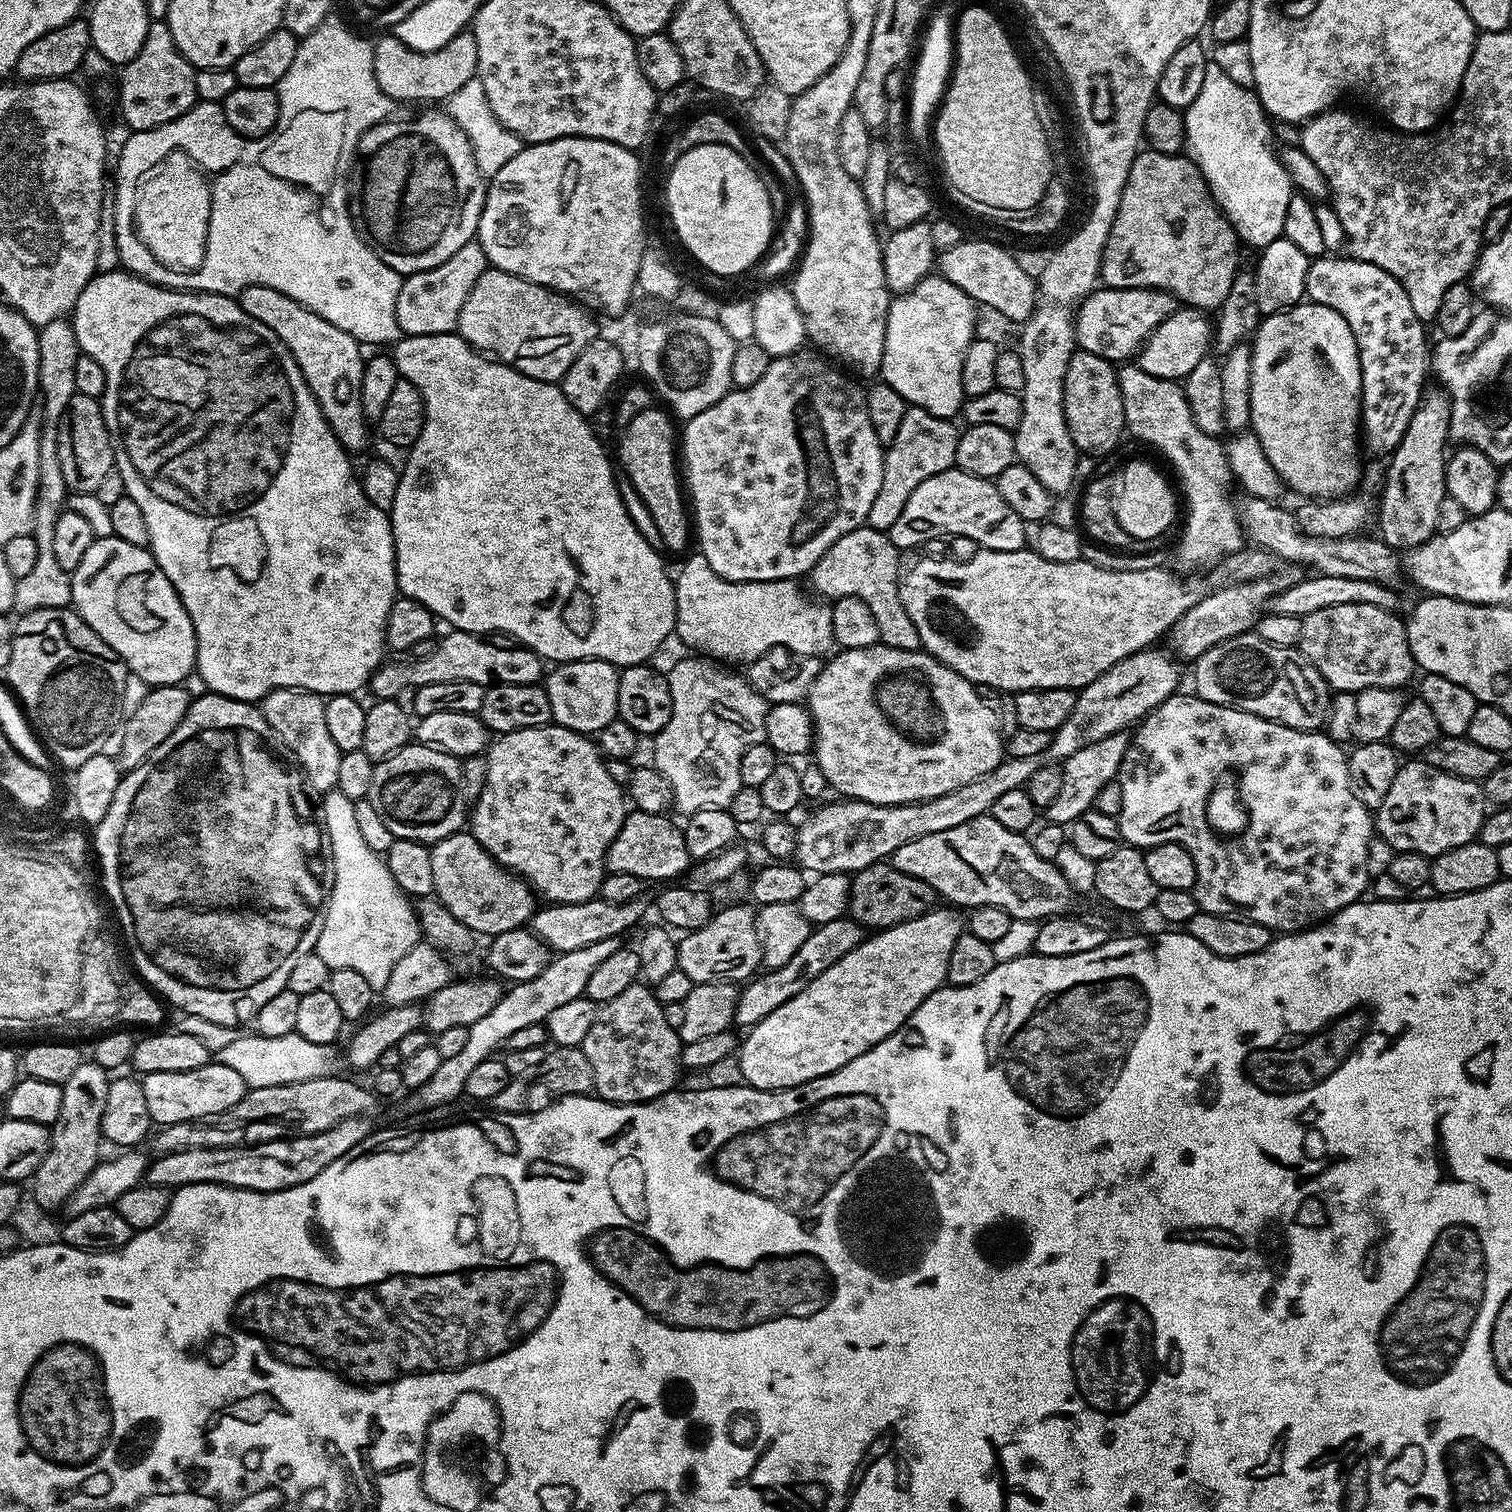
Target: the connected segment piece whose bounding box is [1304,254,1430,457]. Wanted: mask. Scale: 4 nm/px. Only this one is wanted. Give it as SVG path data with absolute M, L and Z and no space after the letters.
M1325 254L1317 256L1308 265L1306 274L1305 297L1311 303L1330 306L1342 318L1346 318L1346 326L1354 334L1354 342L1358 346L1358 358L1362 370L1362 390L1360 391L1360 423L1362 425L1362 444L1376 456L1387 457L1395 452L1404 441L1406 426L1410 426L1410 418L1420 407L1421 399L1426 391L1424 379L1430 376L1430 340L1424 333L1425 321L1414 314L1414 306L1410 306L1410 294L1382 266L1374 266L1370 262L1353 260L1348 254Z

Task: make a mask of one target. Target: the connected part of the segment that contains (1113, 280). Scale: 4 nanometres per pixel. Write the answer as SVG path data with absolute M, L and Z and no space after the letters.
M1144 150L1130 166L1130 178L1102 254L1100 279L1110 288L1161 288L1185 305L1215 310L1226 294L1230 294L1230 282L1234 282L1238 271L1240 248L1242 244L1232 223L1216 204L1196 163L1184 154L1171 156Z

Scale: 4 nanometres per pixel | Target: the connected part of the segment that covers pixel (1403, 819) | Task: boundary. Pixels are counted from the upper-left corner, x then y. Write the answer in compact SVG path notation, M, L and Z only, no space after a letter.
M1412 758L1401 763L1398 774L1394 774L1394 783L1382 806L1374 810L1374 832L1379 839L1390 842L1397 852L1417 852L1429 858L1442 855L1446 850L1454 850L1463 844L1473 843L1480 835L1480 827L1486 815L1484 789L1475 780L1458 778L1454 774L1446 774L1434 766L1425 764L1423 759Z

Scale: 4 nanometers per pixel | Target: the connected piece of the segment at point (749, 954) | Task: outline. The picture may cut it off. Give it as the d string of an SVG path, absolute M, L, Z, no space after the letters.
M732 904L721 912L713 911L701 928L685 931L679 937L676 962L693 984L744 982L761 971L764 951L756 924L757 909L748 904Z

